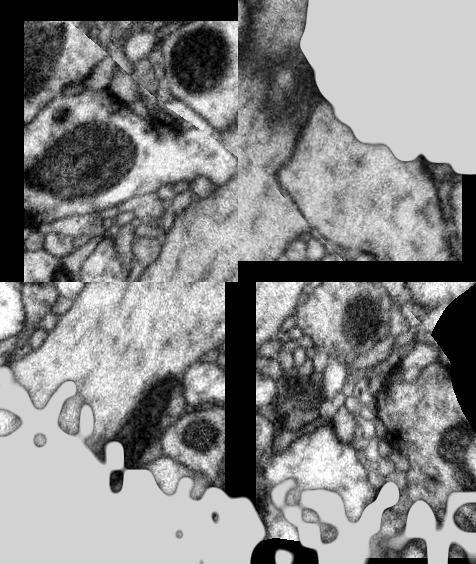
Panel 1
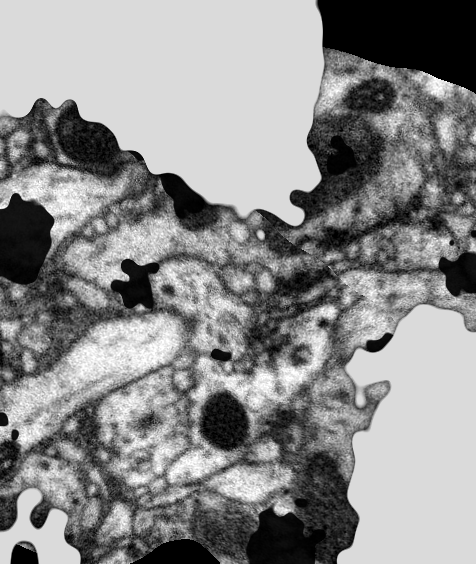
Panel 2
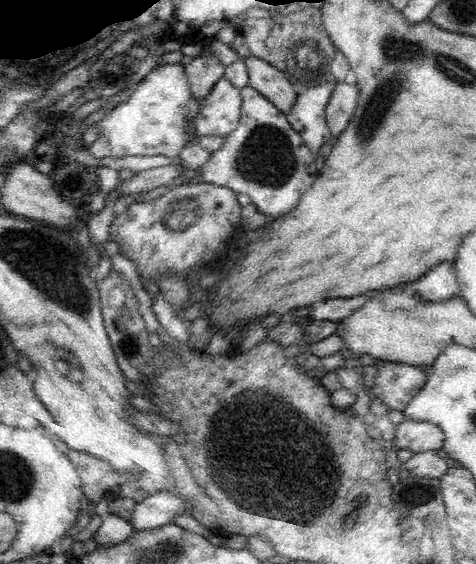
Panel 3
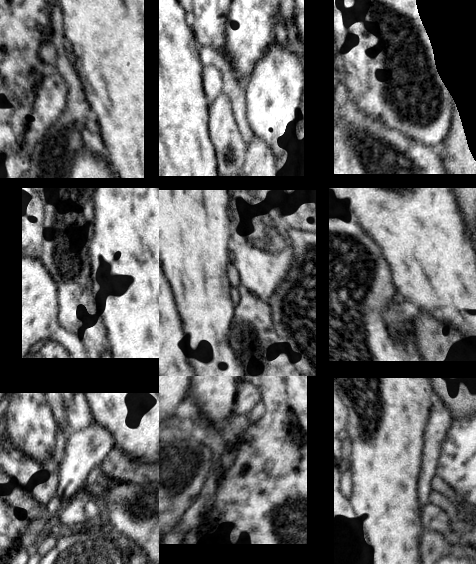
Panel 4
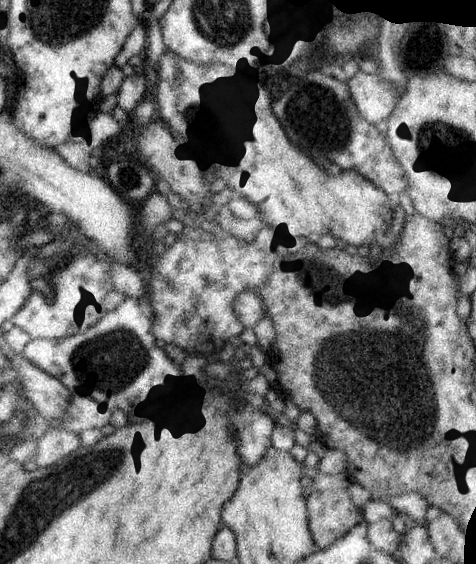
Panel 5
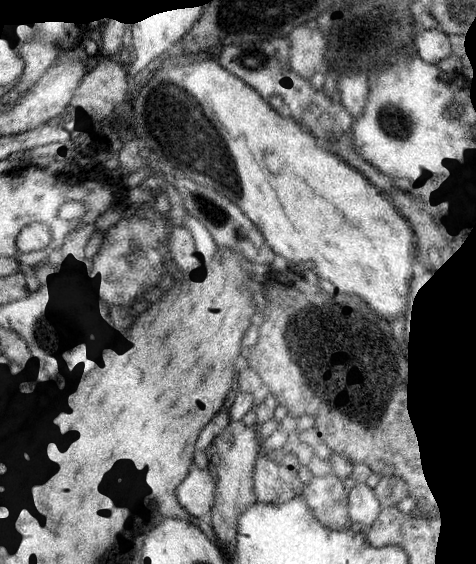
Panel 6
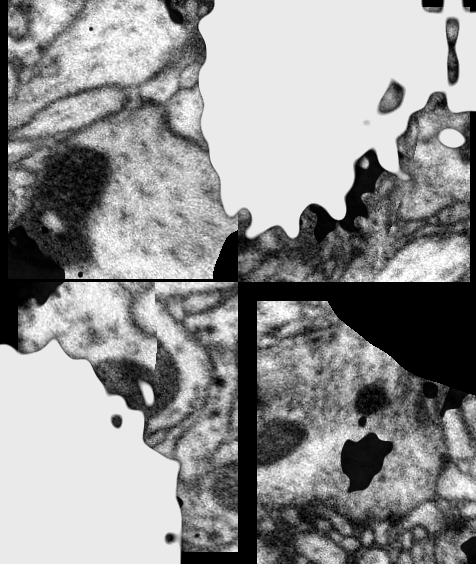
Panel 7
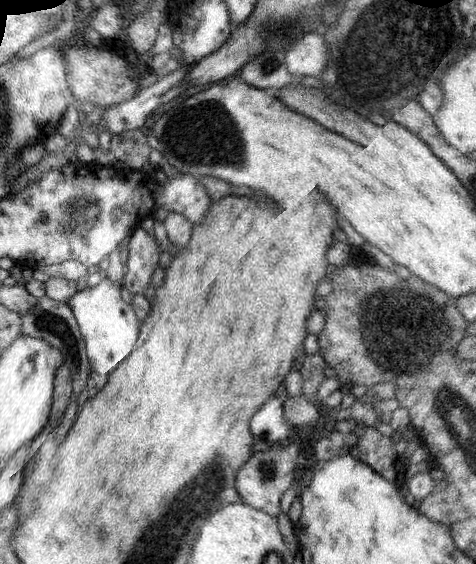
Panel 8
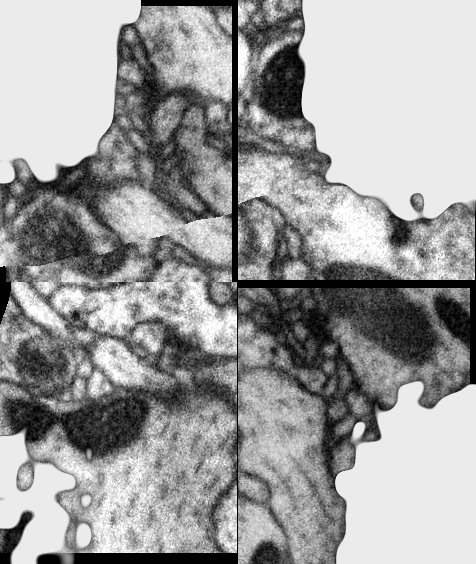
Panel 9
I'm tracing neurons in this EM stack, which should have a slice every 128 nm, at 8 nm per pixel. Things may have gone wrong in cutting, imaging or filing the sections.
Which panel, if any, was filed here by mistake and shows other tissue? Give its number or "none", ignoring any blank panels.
4

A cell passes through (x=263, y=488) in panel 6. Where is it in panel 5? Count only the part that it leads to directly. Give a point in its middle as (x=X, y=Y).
(x=330, y=515)

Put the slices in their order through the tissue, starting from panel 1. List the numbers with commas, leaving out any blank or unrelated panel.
1, 8, 6, 3, 5, 2, 9, 7

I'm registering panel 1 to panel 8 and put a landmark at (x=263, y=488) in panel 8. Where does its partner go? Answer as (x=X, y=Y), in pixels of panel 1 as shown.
(x=197, y=444)

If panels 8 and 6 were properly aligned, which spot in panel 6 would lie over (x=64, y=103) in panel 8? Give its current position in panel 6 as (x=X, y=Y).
(x=47, y=111)

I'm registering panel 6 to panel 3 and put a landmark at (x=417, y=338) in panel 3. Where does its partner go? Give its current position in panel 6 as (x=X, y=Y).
(x=240, y=491)

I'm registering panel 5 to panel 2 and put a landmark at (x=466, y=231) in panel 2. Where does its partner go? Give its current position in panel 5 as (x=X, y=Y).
(x=368, y=543)

